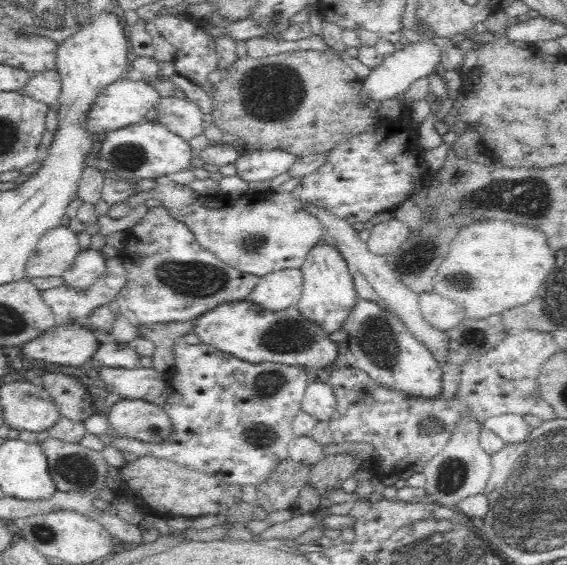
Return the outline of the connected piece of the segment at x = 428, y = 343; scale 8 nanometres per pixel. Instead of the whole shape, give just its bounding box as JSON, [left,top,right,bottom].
[300,199,452,366]

